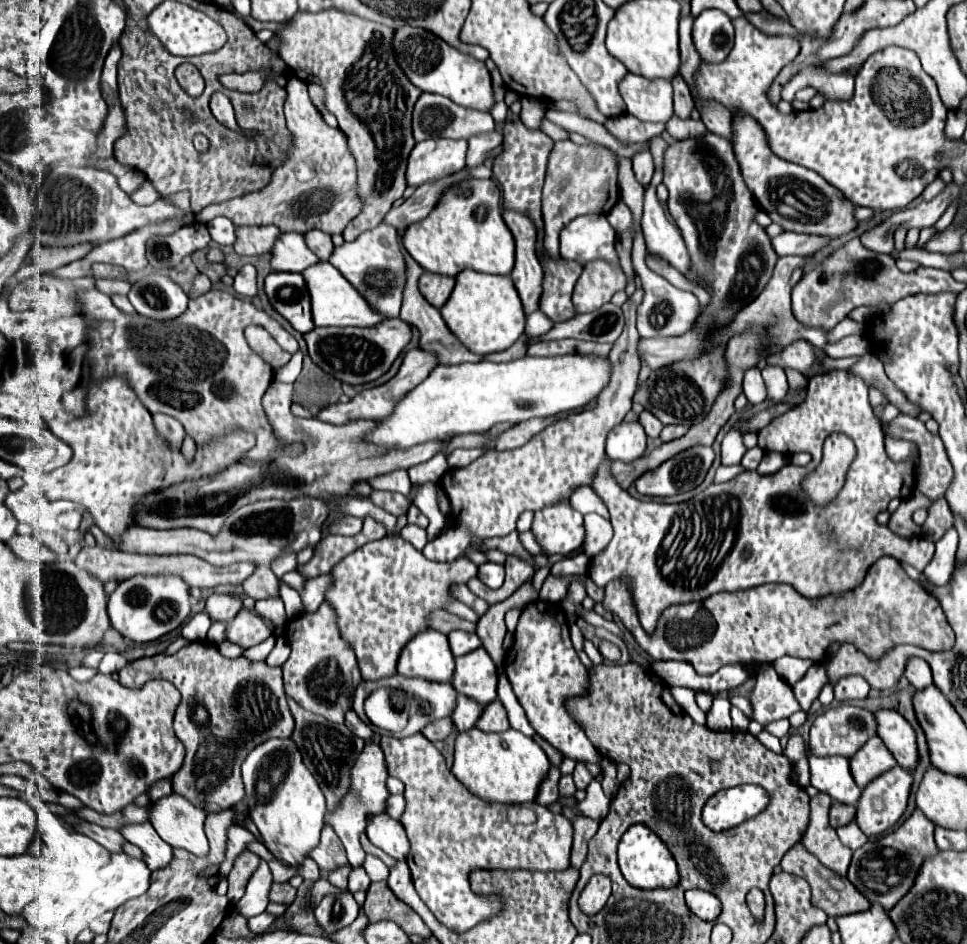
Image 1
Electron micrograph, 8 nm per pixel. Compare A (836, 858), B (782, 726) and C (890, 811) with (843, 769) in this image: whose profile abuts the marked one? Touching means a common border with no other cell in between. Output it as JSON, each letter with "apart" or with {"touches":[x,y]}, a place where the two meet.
{"A":{"touches":[828,795]},"B":"apart","C":{"touches":[859,798]}}

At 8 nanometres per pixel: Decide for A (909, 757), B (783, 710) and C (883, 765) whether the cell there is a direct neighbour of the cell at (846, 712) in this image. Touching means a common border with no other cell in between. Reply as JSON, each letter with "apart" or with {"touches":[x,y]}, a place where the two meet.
{"A":{"touches":[877,722]},"B":"apart","C":{"touches":[862,746]}}

